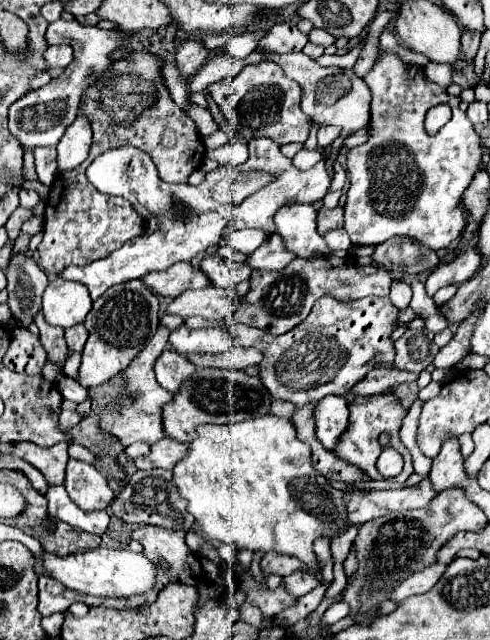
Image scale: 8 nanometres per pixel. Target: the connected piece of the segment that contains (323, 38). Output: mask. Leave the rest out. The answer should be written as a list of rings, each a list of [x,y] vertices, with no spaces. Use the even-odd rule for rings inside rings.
[[[313,29],[309,33],[309,43],[315,43],[315,45],[321,45],[321,47],[331,47],[335,43],[335,37],[329,35],[327,31],[323,29]]]

